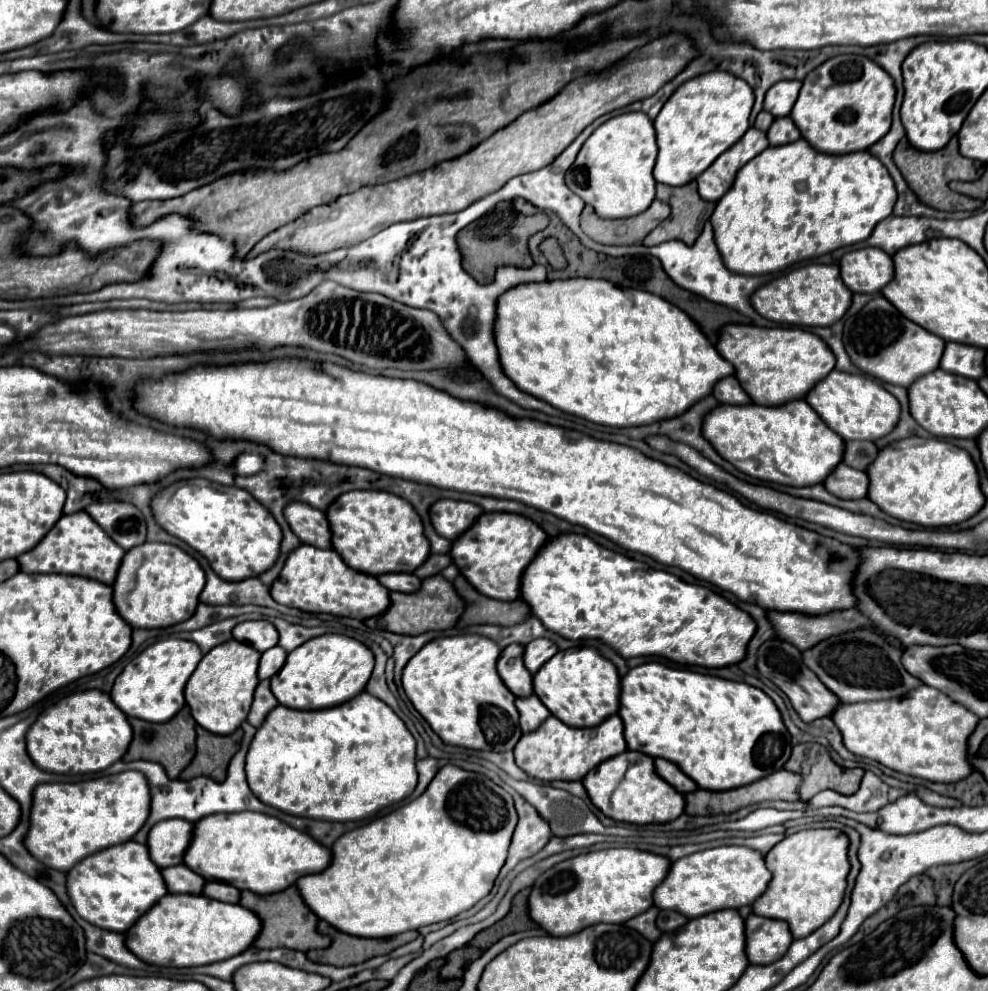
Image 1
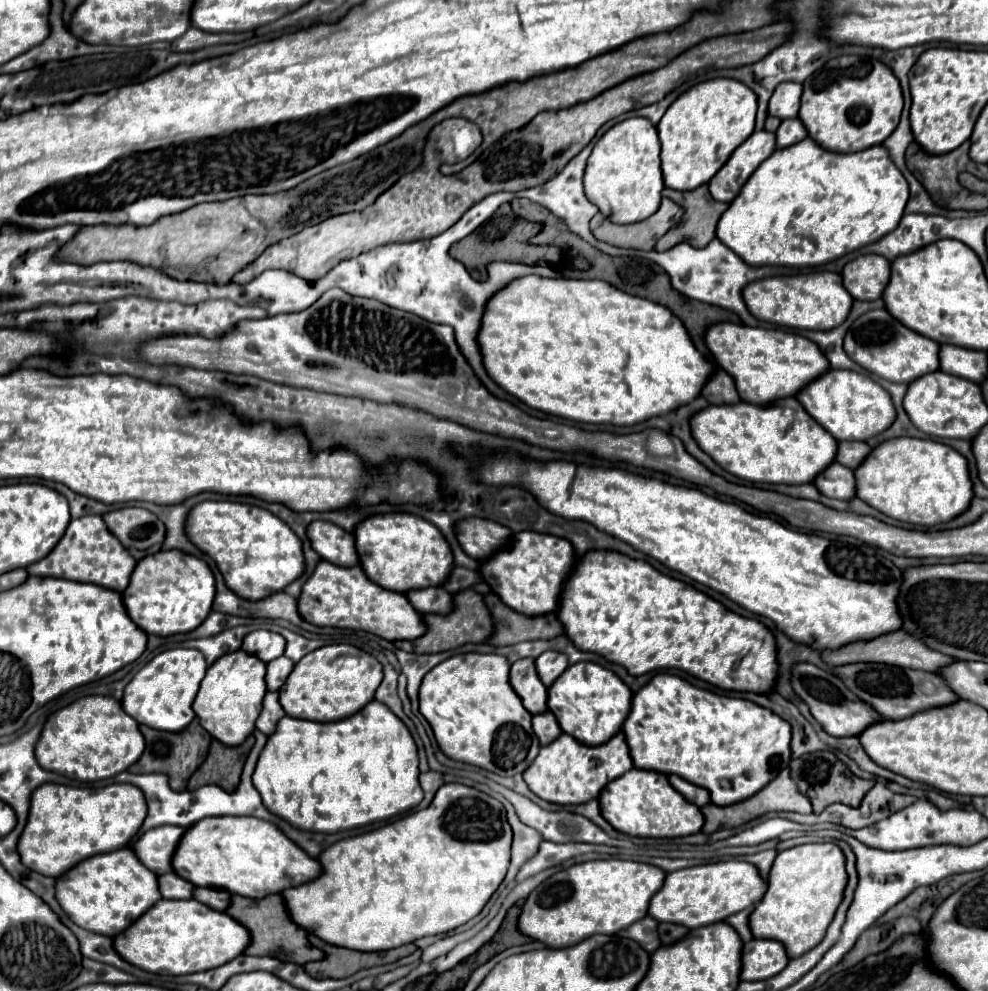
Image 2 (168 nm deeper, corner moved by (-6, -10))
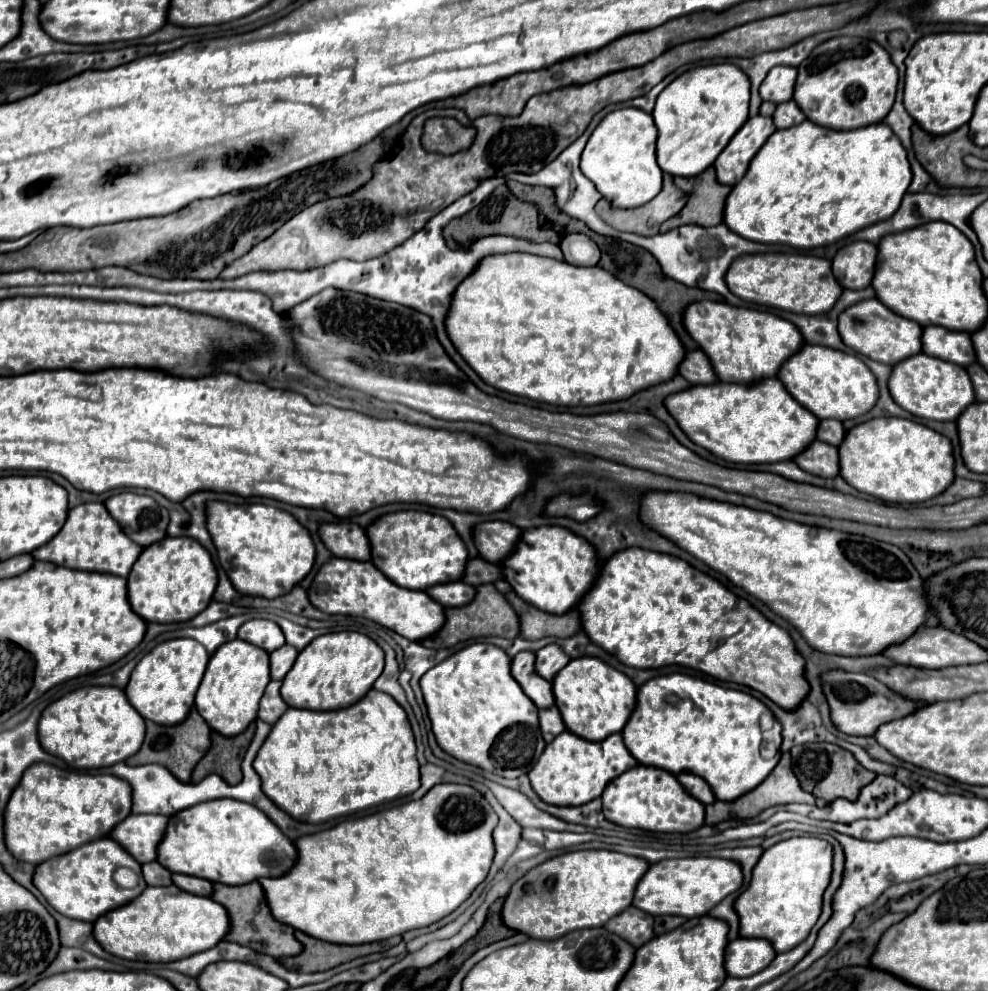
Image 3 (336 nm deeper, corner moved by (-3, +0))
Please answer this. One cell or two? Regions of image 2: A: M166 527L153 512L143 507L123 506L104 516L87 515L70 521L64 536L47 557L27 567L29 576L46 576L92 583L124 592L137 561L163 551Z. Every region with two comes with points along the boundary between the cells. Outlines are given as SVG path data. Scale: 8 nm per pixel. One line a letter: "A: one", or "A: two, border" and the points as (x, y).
A: two, border (103, 516), (108, 530), (137, 560)

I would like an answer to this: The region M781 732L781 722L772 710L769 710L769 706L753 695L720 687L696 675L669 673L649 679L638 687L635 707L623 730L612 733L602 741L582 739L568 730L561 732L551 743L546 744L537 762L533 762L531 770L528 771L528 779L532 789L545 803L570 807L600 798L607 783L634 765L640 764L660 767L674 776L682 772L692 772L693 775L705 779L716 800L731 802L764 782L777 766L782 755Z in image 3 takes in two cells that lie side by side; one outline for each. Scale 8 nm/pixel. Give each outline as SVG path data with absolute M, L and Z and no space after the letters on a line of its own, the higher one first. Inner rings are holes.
M685 673L659 675L638 687L635 707L620 732L625 747L638 764L660 767L674 776L682 772L692 772L693 775L705 779L716 800L721 802L738 799L764 782L782 755L781 722L769 710L769 706L749 693L726 689Z
M566 730L546 744L541 756L528 771L528 779L532 789L545 803L570 807L600 798L607 783L634 765L638 762L625 747L621 732L612 733L602 741L589 741Z

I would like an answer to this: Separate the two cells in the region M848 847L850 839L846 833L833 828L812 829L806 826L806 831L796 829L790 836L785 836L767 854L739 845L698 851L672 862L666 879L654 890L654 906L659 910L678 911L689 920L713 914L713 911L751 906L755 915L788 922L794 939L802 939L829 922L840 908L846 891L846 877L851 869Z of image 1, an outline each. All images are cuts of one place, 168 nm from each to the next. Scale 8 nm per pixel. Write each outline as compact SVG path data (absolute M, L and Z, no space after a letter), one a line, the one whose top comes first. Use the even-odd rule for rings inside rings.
M806 826L806 831L796 829L790 836L785 836L765 854L772 880L765 893L752 904L752 912L788 922L794 939L811 935L829 922L844 899L846 877L851 869L848 847L848 835L833 828L812 829Z
M739 845L709 848L672 862L666 879L654 890L654 906L659 910L678 911L689 920L713 911L738 910L752 906L771 880L772 871L760 851Z

